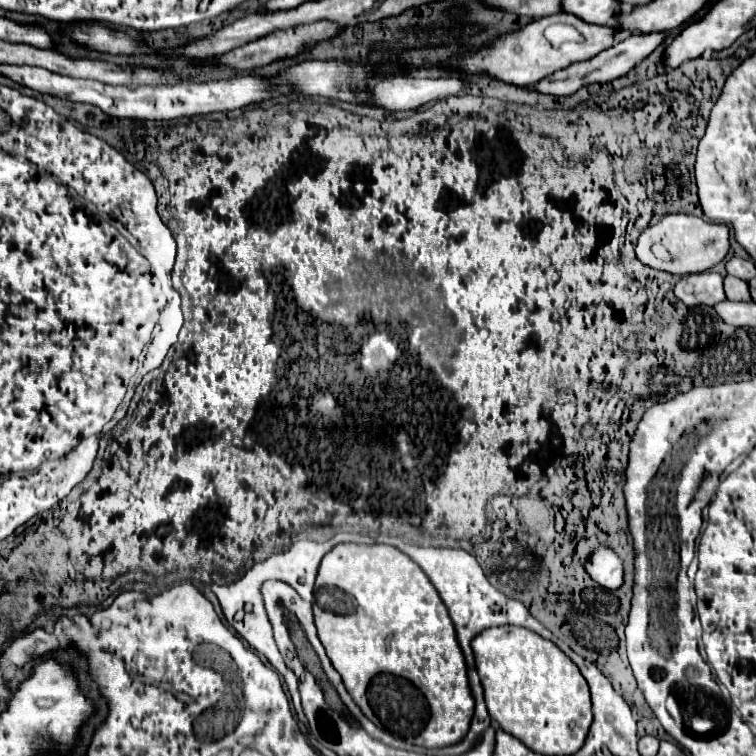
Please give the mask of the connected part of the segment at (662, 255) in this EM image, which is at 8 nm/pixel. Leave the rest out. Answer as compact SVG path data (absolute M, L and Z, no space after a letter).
M699 217L697 223L657 223L645 229L645 235L639 237L635 251L637 257L653 269L675 275L699 273L725 259L729 251L729 229L725 223L701 223Z

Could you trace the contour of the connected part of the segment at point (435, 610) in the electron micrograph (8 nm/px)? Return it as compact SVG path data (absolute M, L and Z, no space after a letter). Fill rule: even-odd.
M341 543L337 547L333 547L321 561L319 567L319 575L315 581L315 601L313 601L313 615L315 615L315 625L319 631L319 639L327 651L327 657L331 657L333 667L337 669L337 673L341 675L349 695L353 697L353 701L361 707L361 711L377 725L377 727L385 727L387 731L403 737L407 743L419 745L419 747L431 747L431 749L439 749L439 747L449 747L459 743L465 737L465 731L469 731L469 723L473 719L473 693L469 691L469 679L467 679L467 665L465 665L465 657L463 651L457 643L457 635L453 629L453 621L447 613L445 603L441 601L437 589L433 587L433 583L425 577L425 573L421 571L421 567L403 551L399 551L397 547L391 545L355 545L355 543Z

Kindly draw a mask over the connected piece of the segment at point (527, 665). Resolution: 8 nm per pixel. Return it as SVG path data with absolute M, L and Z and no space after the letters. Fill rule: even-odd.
M505 625L477 635L471 643L491 719L543 755L577 753L593 723L589 687L577 665L553 643L529 629Z

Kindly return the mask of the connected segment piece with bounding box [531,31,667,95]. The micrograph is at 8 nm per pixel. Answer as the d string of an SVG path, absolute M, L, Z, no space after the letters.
M633 31L625 37L621 37L609 51L601 51L599 55L595 55L589 61L581 61L581 63L573 63L567 69L561 69L549 77L545 77L543 81L531 85L535 91L539 93L551 93L551 95L571 95L575 93L579 87L591 85L591 83L609 83L613 79L619 79L623 75L627 75L635 65L639 65L643 59L647 59L663 41L665 41L667 33L641 33L641 31Z

